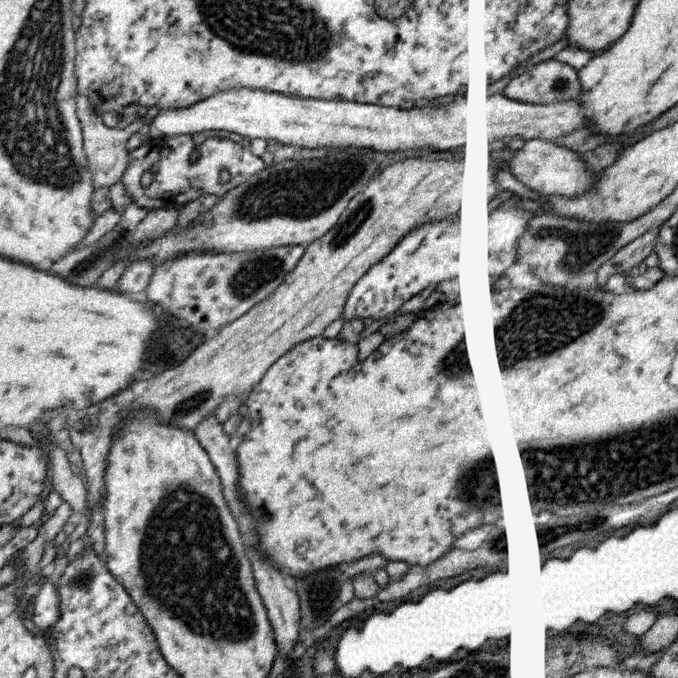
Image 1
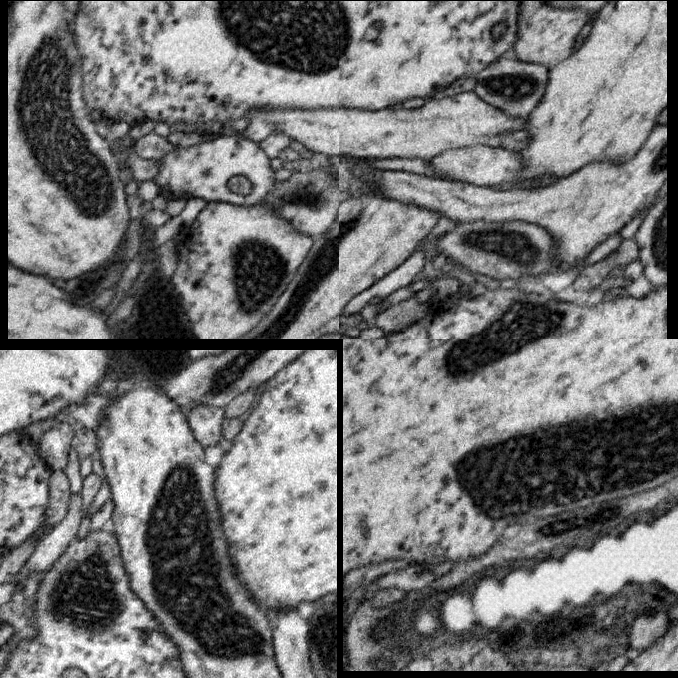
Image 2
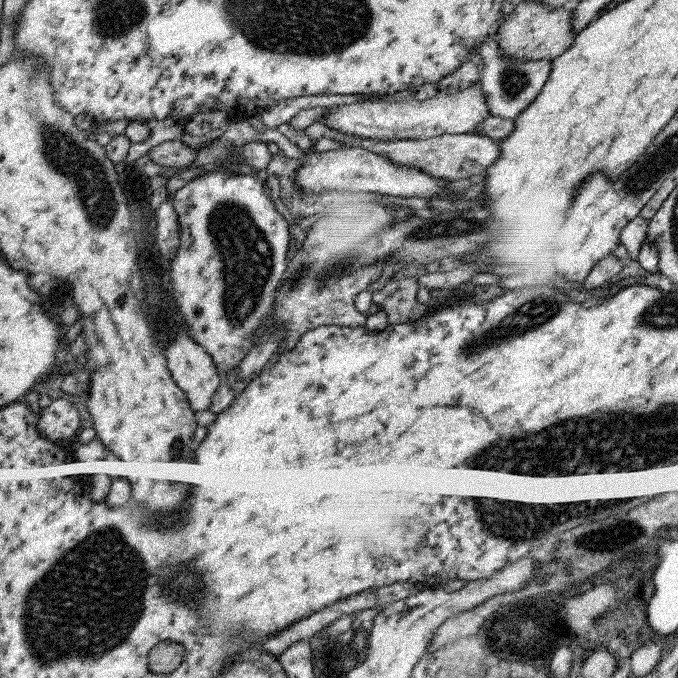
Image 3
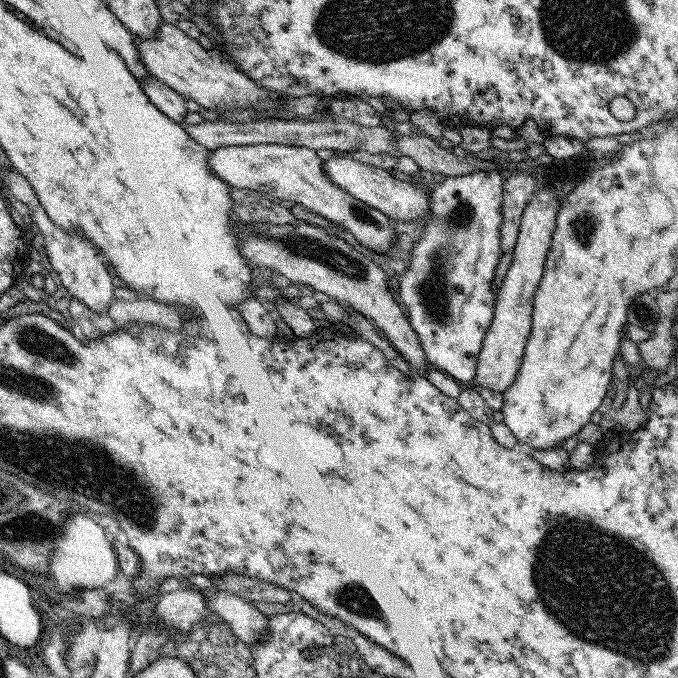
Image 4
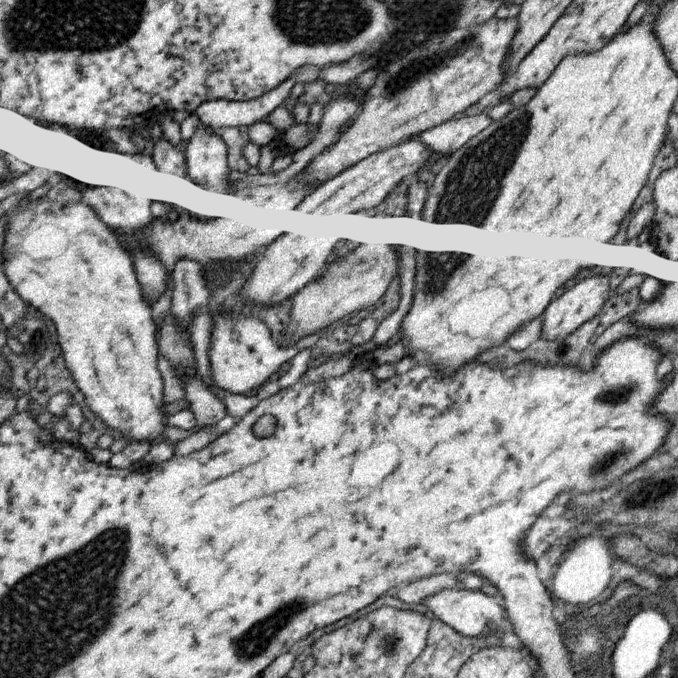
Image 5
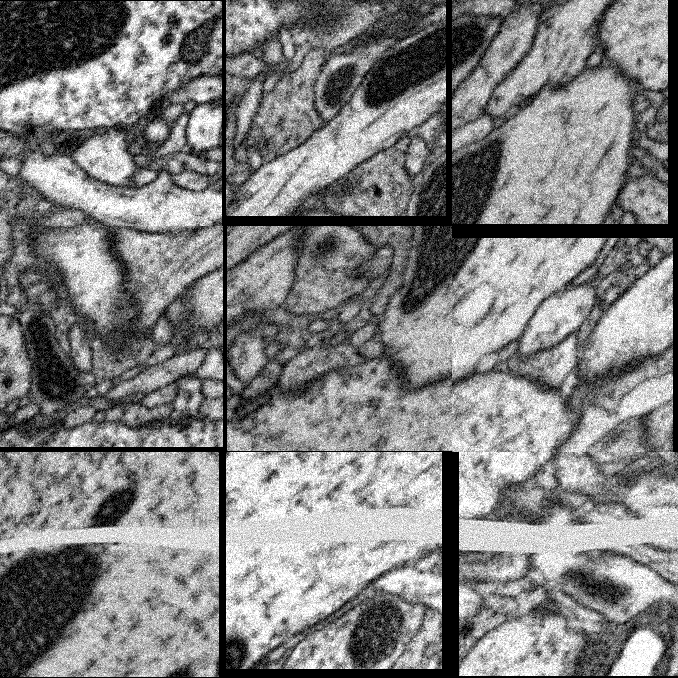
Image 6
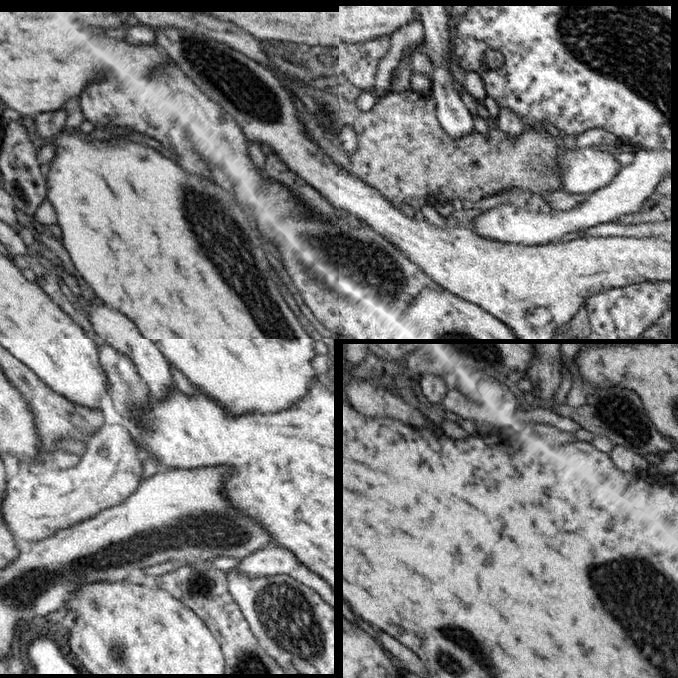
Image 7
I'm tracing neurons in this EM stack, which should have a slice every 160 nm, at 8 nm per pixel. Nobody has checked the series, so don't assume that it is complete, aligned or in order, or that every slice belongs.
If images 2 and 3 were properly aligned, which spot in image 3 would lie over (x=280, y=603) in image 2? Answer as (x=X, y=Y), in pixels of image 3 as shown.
(x=282, y=600)

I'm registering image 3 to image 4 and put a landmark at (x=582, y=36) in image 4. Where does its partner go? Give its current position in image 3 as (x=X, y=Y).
(x=102, y=31)

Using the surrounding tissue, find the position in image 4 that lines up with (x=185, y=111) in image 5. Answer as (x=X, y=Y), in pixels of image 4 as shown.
(x=505, y=121)

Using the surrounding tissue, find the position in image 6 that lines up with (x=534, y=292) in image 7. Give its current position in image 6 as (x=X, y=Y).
(x=136, y=265)

